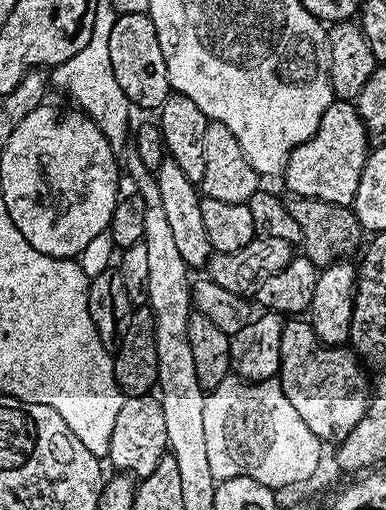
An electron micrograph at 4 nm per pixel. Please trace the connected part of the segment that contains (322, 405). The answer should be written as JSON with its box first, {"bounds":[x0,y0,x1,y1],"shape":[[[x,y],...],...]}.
{"bounds":[280,318,368,442],"shape":[[[290,318],[282,325],[280,334],[280,383],[288,402],[296,409],[296,414],[304,418],[308,430],[316,434],[323,442],[341,442],[346,435],[364,418],[368,403],[368,384],[366,388],[366,376],[362,373],[363,365],[359,357],[346,346],[327,346],[322,344],[312,330],[309,319]]]}

